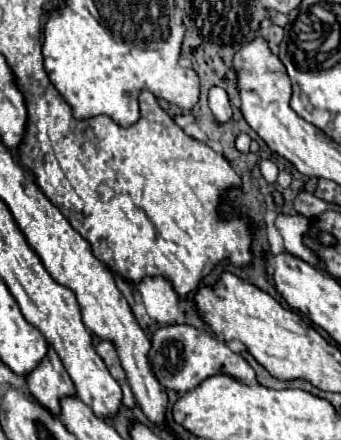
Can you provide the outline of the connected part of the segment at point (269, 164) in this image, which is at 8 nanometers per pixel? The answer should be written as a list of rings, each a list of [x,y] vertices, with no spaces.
[[[261,160],[259,162],[259,168],[264,179],[269,184],[274,184],[276,182],[279,170],[275,163],[270,160]]]

